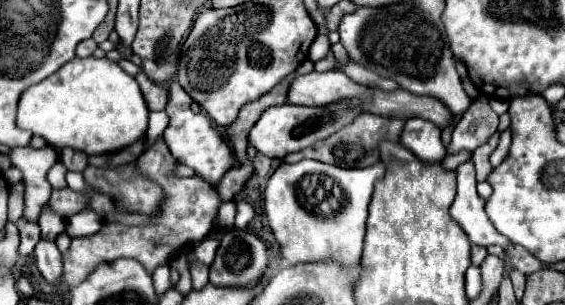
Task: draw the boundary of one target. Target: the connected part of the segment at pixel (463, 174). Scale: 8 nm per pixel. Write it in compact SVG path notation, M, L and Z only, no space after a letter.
M473 161L461 163L455 169L455 175L457 175L457 197L451 205L451 217L463 227L473 245L507 247L509 239L499 235L499 231L491 225L485 213L485 201L477 193Z

